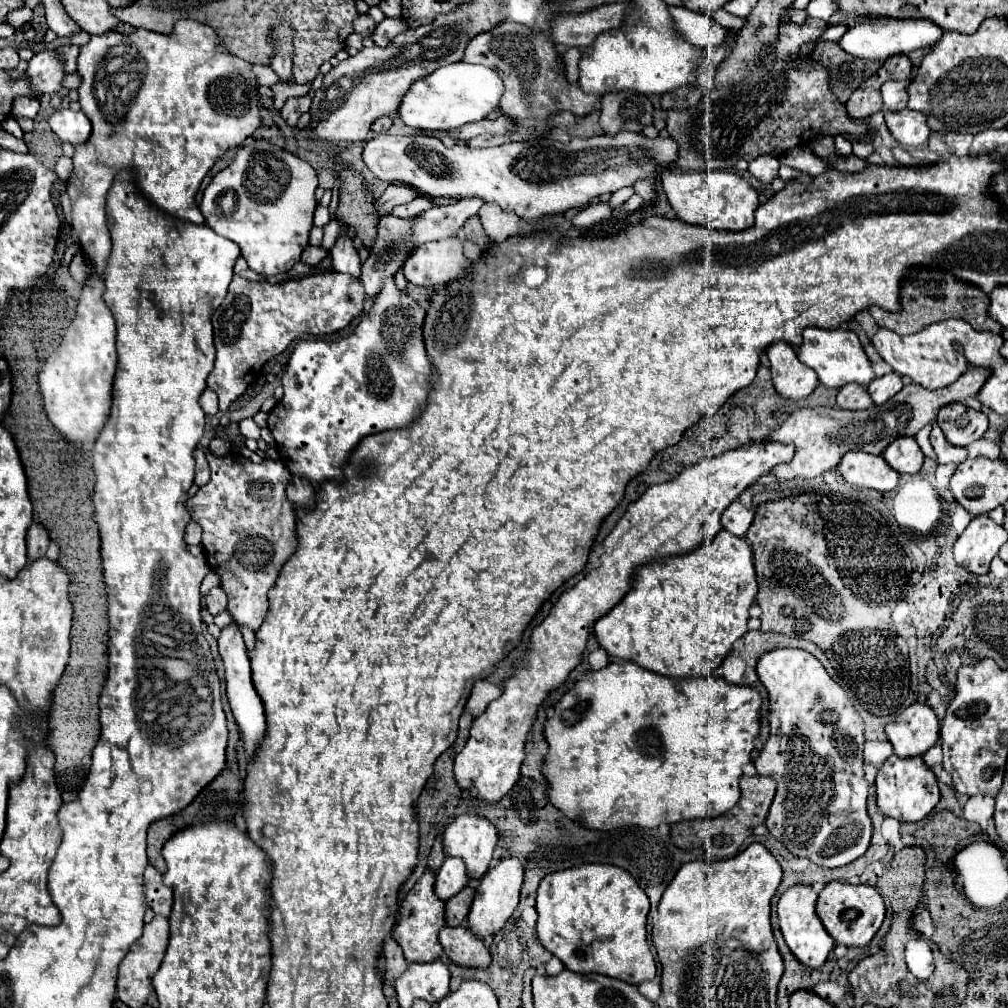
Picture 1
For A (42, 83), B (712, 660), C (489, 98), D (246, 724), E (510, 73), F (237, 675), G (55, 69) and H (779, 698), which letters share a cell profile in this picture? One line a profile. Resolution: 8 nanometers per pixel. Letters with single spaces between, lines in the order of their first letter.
A G
B
C
D F
E
H

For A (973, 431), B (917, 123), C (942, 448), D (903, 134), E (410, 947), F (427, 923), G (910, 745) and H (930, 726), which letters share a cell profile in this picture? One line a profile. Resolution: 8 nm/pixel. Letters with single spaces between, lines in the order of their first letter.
A
B D
C
E F
G H

